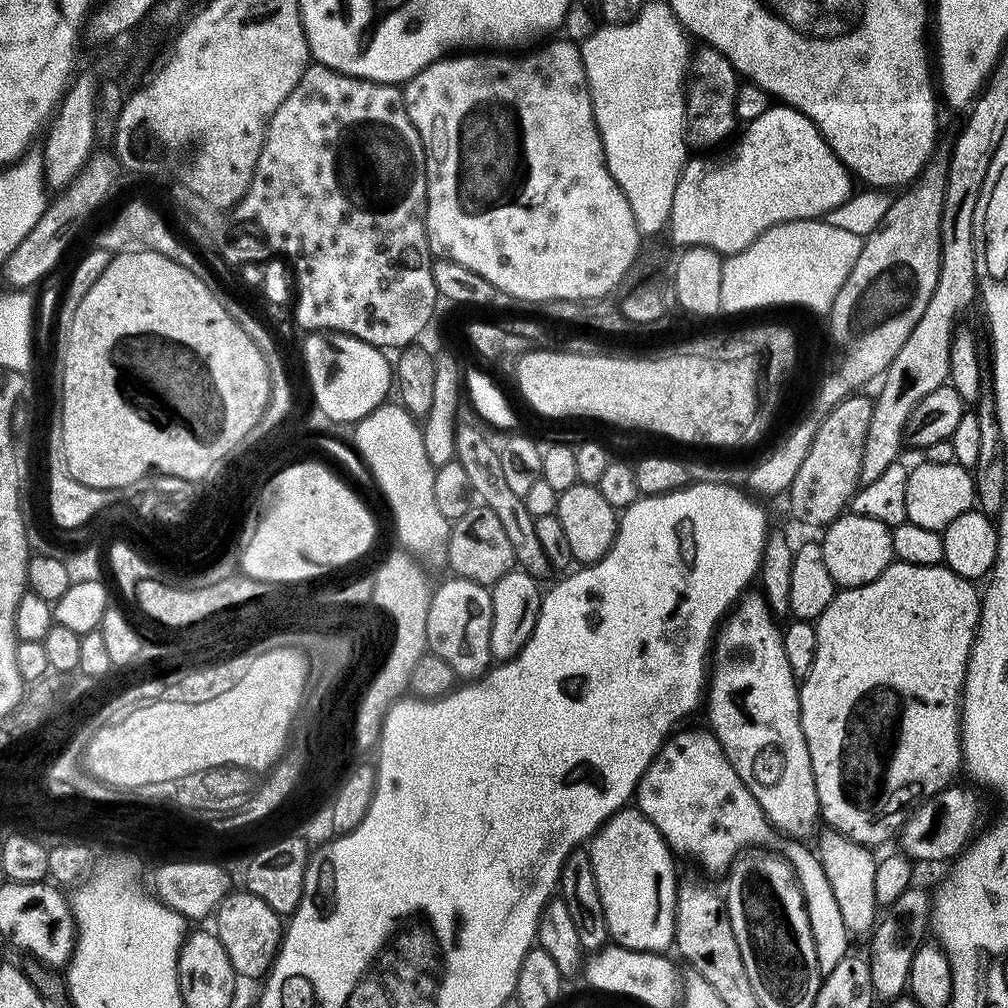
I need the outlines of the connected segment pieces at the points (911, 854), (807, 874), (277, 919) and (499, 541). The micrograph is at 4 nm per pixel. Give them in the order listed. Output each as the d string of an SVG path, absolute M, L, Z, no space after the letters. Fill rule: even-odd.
M949 786L937 796L919 804L912 815L903 821L898 844L905 856L913 861L948 860L952 862L972 843L980 824L980 800L968 788Z
M788 842L785 845L785 848L782 848L782 855L794 870L804 895L804 905L808 911L810 930L814 938L814 954L818 954L818 966L821 973L829 972L834 970L834 966L838 966L838 962L842 962L844 956L849 955L850 933L846 921L842 918L838 901L834 899L834 889L831 888L830 881L826 879L826 870L822 870L819 855L813 849L811 852L808 849L809 845L804 842Z
M247 890L229 891L224 901L217 906L214 913L214 931L218 942L226 950L226 958L230 958L230 966L234 966L237 977L259 981L267 976L280 949L282 935L281 913L270 910L258 894L250 894Z
M471 506L466 514L455 520L448 536L447 567L452 568L452 576L461 576L470 582L489 586L496 584L498 578L517 567L514 546L510 544L510 537L494 510L483 506Z

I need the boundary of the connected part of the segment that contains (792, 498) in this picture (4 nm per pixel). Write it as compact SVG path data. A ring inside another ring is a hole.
M853 394L830 409L828 415L819 421L810 454L806 454L786 493L788 508L798 523L820 530L845 515L861 485L862 452L870 430L872 405L873 401L869 397L867 400L864 394Z

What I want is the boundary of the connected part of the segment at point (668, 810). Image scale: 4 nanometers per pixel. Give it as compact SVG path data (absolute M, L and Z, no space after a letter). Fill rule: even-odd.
M687 728L669 736L668 741L652 759L636 788L634 804L643 816L654 822L654 826L668 841L673 853L685 852L688 856L697 856L701 866L705 868L705 873L724 874L732 867L733 860L745 850L753 846L771 845L768 843L771 842L772 836L774 837L774 829L762 806L758 806L758 798L750 794L746 782L742 782L734 766L730 766L716 735L711 730L704 729L703 732L700 728Z

